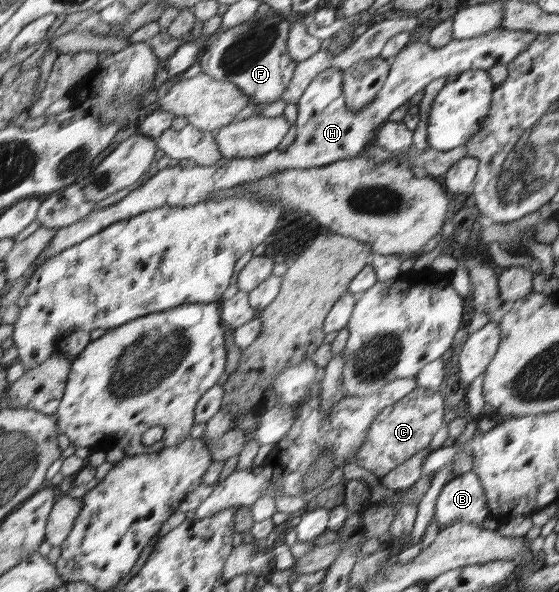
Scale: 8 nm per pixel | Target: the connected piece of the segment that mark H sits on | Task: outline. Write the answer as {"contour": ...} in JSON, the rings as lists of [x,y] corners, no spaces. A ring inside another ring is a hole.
{"contour":[[[493,29],[484,35],[468,39],[452,40],[450,43],[436,49],[426,41],[416,41],[406,45],[392,59],[389,75],[376,97],[361,110],[355,113],[347,107],[341,95],[340,79],[342,71],[334,66],[322,71],[316,79],[304,90],[297,103],[298,115],[295,121],[297,127],[295,141],[285,150],[282,148],[268,154],[250,158],[222,158],[214,165],[189,164],[188,166],[166,167],[142,183],[140,189],[132,190],[122,200],[94,211],[90,217],[72,225],[60,228],[58,235],[46,247],[33,267],[39,267],[49,259],[60,255],[67,249],[78,245],[87,239],[95,237],[110,226],[135,218],[164,206],[193,206],[204,202],[215,191],[230,189],[240,184],[254,183],[266,178],[275,171],[286,169],[306,169],[330,165],[340,160],[358,156],[366,147],[374,131],[388,122],[388,116],[404,105],[418,91],[426,89],[431,81],[447,77],[449,74],[463,73],[469,70],[488,70],[490,67],[510,64],[526,50],[538,33],[533,31],[508,31]]]}

